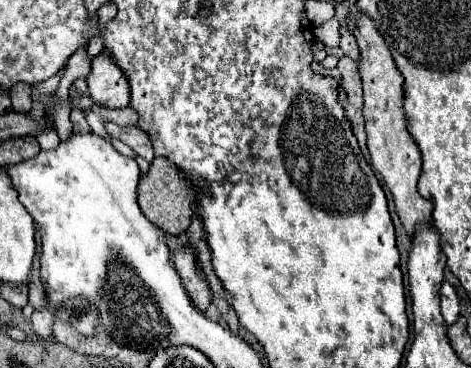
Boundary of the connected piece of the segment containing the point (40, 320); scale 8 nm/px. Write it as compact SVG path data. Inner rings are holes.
M45 308L45 310L35 310L33 316L31 316L33 332L35 332L39 338L47 340L47 338L51 336L51 326L53 326L55 316L57 316L57 314L53 314L49 308Z

